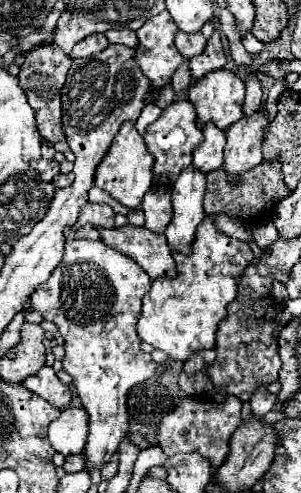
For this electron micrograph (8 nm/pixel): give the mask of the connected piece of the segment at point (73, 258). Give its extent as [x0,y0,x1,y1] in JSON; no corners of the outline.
[29,239,157,467]

